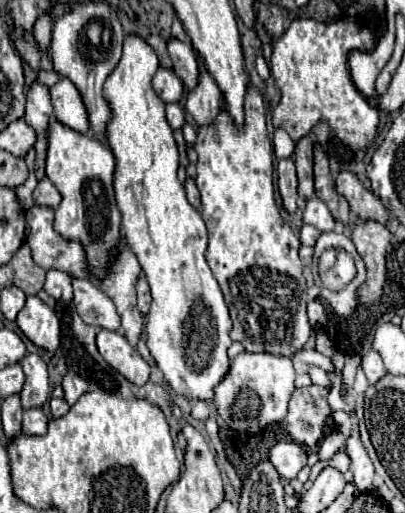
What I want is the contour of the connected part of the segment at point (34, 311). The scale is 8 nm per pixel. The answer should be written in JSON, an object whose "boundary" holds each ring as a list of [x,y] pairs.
{"boundary":[[[27,297],[25,307],[17,315],[17,325],[23,335],[37,347],[55,351],[61,343],[61,325],[55,311],[39,297]]]}

